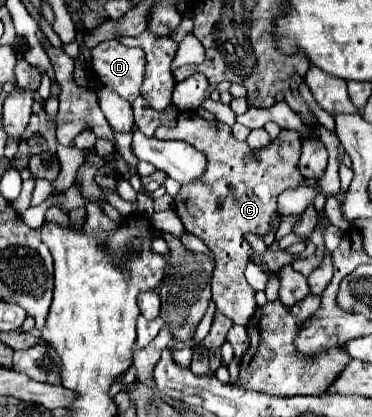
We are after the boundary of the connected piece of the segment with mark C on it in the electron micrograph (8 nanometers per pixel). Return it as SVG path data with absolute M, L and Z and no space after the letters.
M137 97L133 101L133 115L135 127L147 137L153 137L155 133L157 139L187 141L207 155L205 177L197 183L181 187L175 197L175 211L181 217L185 229L201 237L205 245L215 253L215 271L211 287L217 309L227 315L235 325L247 325L247 321L257 309L257 303L255 289L249 287L243 277L243 271L251 259L251 245L245 241L245 237L249 233L265 237L273 229L279 193L283 193L285 189L301 187L301 183L305 181L299 171L299 157L303 145L301 135L291 129L281 129L277 139L273 139L267 147L255 151L249 147L247 141L237 141L229 125L219 121L207 121L189 111L179 113L175 105L169 105L163 111L155 111L147 105L143 97Z

